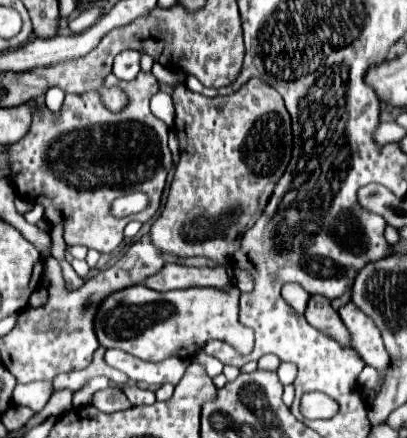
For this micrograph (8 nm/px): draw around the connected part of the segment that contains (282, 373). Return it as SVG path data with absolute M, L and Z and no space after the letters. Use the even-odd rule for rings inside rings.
M282 362L280 368L278 368L278 378L280 382L286 386L286 384L292 384L294 378L296 378L296 366L290 364L290 362Z

